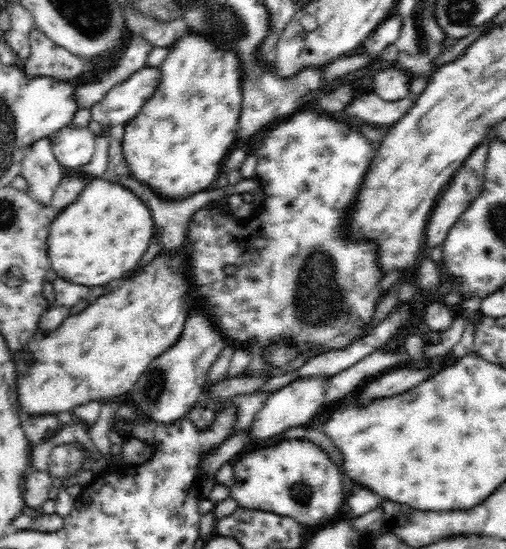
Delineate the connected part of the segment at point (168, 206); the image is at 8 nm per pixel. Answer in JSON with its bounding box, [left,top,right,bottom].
[119,174,224,253]

